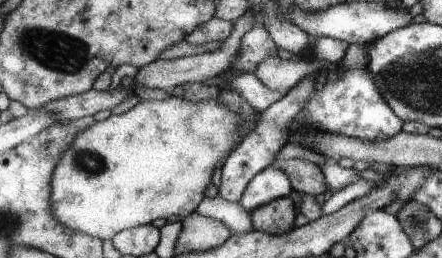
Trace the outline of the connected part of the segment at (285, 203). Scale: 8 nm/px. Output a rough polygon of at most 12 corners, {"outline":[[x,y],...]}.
{"outline":[[290,196],[249,213],[252,231],[270,235],[300,220]]}

